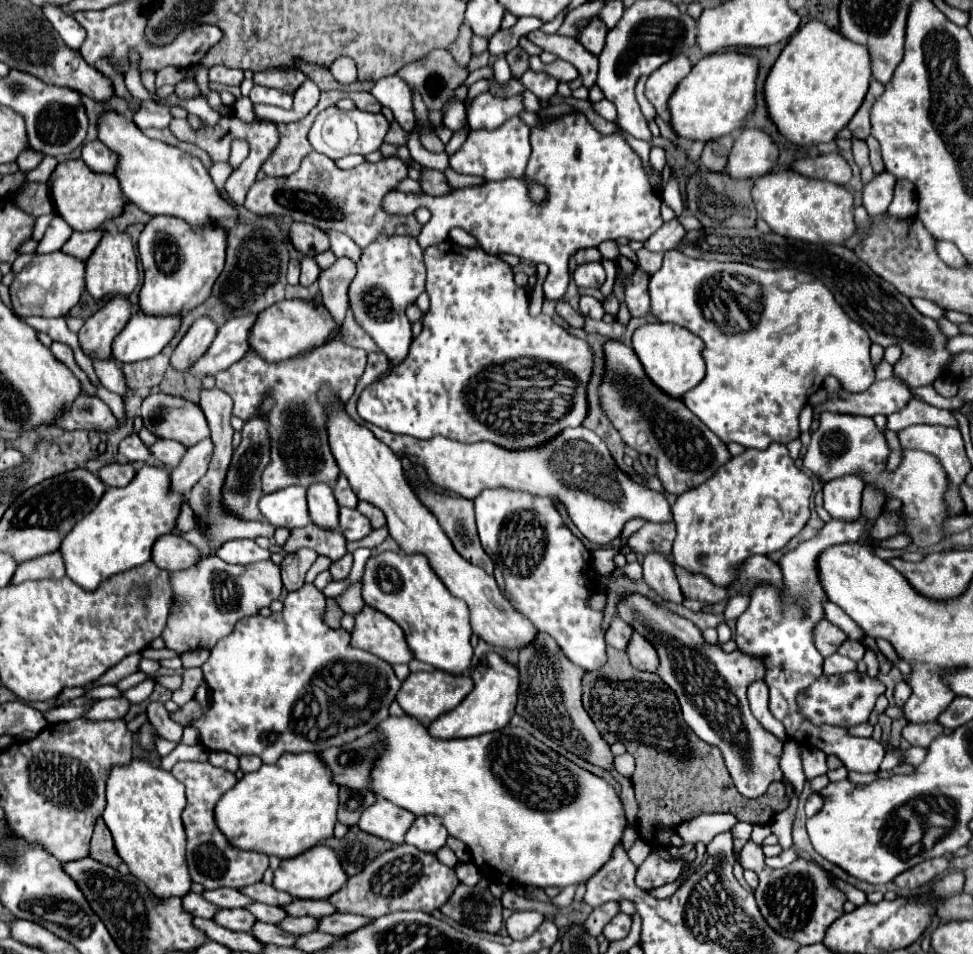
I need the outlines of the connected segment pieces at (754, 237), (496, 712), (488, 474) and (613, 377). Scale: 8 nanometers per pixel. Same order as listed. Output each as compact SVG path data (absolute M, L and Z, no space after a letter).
M718 226L688 232L686 242L680 246L680 252L690 258L702 260L744 262L762 270L794 268L814 274L826 284L830 292L834 292L834 298L840 302L844 312L870 334L872 342L880 346L902 346L902 358L894 364L894 372L912 386L932 384L940 376L946 362L952 358L952 354L944 348L946 336L940 334L936 320L918 314L906 296L900 296L900 292L892 288L892 284L876 276L872 268L868 268L868 264L862 264L862 260L850 248L788 240L778 234L762 234L758 232L758 228Z
M486 654L476 670L470 674L474 680L474 690L468 694L460 706L440 716L428 726L430 736L450 740L450 738L472 738L486 732L502 730L514 716L514 706L518 700L518 670L496 654Z
M370 426L370 430L396 454L406 454L410 460L424 466L436 486L458 496L476 498L484 488L508 488L556 500L566 508L576 528L598 546L618 538L624 524L632 518L642 518L654 524L672 522L672 508L666 496L642 482L636 482L628 472L624 472L616 464L604 440L586 426L566 428L540 446L520 450L500 448L492 442L462 444L442 436L418 440L404 434L392 434L378 426Z
M606 340L606 344L604 344L604 378L598 388L598 396L600 396L600 404L602 404L606 418L620 432L620 438L628 446L632 446L638 454L648 454L648 456L656 458L656 474L658 474L664 490L670 494L680 496L688 488L702 484L724 462L728 462L732 458L730 452L726 450L726 444L712 430L708 430L708 426L700 418L696 418L696 416L692 416L692 412L688 412L688 406L682 402L682 398L674 398L674 396L668 396L666 392L660 392L660 388L656 388L656 384L652 384L652 380L648 380L648 376L644 376L644 368L642 368L634 348L624 342Z

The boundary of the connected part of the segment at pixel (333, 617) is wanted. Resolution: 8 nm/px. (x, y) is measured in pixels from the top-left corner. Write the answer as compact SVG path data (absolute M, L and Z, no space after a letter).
M328 598L328 612L326 612L326 622L328 622L328 626L338 628L340 622L342 622L342 616L344 616L344 612L342 612L342 608L338 606L336 598Z

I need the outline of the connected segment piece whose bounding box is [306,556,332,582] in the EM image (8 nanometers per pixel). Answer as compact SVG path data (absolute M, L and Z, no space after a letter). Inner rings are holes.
M318 556L316 558L316 562L312 564L312 568L308 570L308 574L306 574L306 582L312 582L314 580L314 576L320 572L320 570L328 570L330 568L330 564L332 564L332 560L328 558L328 556Z

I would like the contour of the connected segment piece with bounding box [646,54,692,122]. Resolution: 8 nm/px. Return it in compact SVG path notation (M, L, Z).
M680 54L680 56L674 56L670 62L662 64L656 72L648 76L646 98L654 104L656 114L662 116L666 122L668 122L668 98L678 86L680 78L688 76L690 70L692 70L692 64L688 56Z

